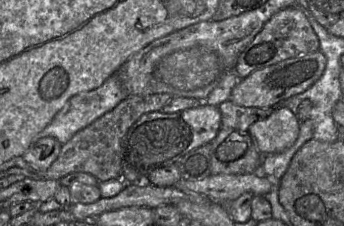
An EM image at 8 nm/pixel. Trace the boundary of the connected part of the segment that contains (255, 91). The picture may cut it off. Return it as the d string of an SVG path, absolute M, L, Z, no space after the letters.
M320 51L311 52L251 72L238 81L229 100L243 107L277 107L294 95L300 94L314 84L323 74L326 57Z

